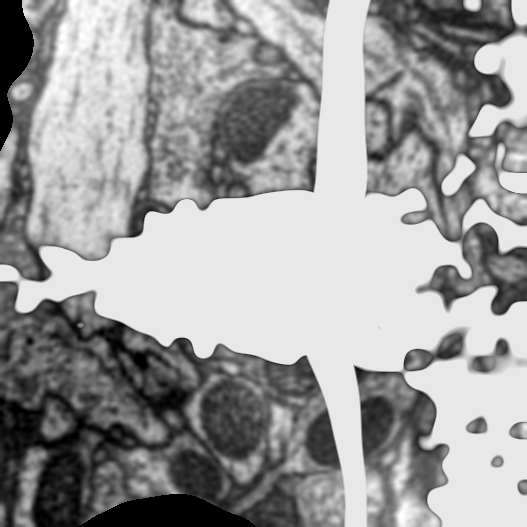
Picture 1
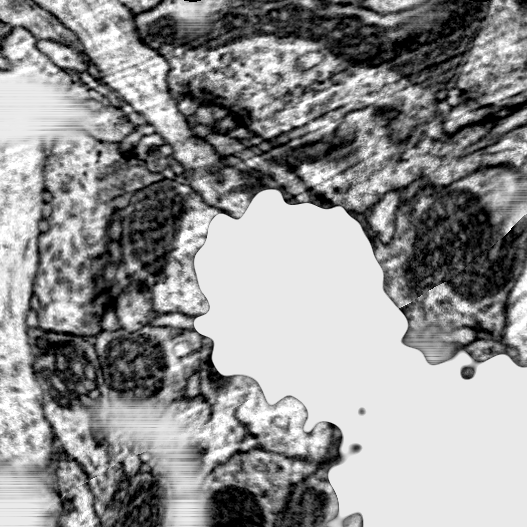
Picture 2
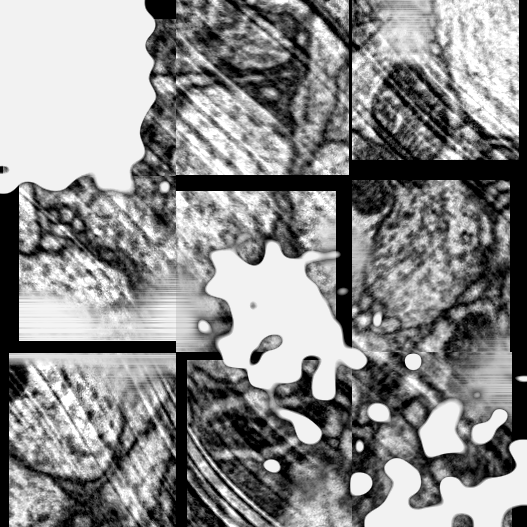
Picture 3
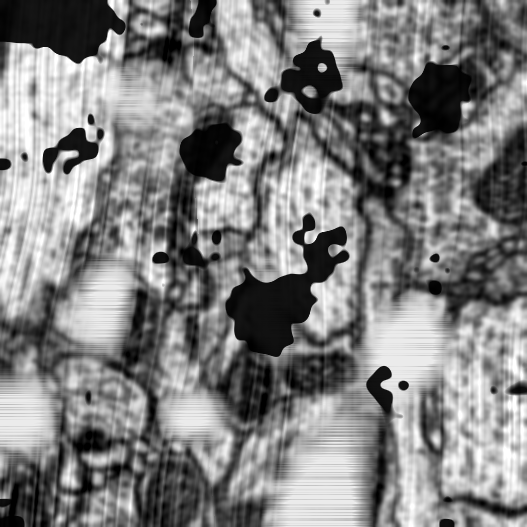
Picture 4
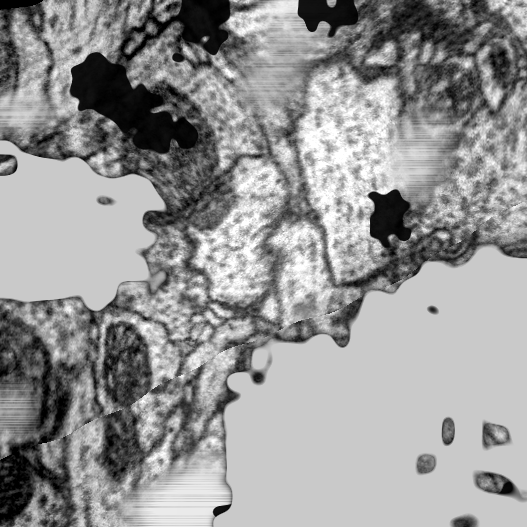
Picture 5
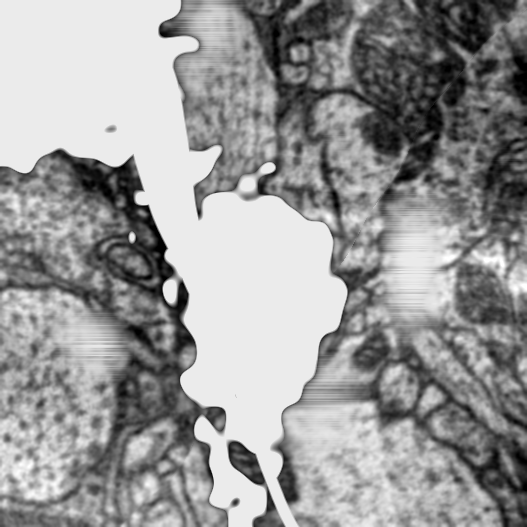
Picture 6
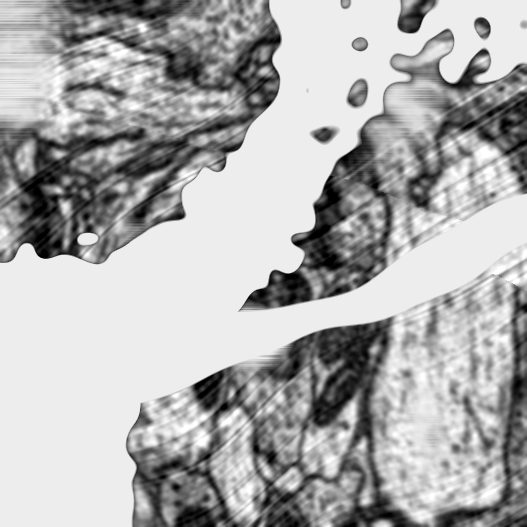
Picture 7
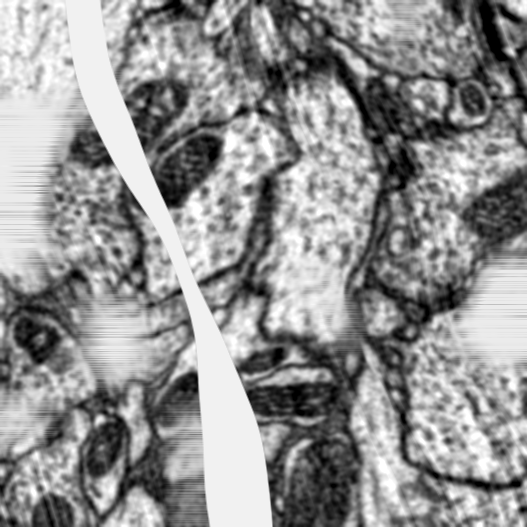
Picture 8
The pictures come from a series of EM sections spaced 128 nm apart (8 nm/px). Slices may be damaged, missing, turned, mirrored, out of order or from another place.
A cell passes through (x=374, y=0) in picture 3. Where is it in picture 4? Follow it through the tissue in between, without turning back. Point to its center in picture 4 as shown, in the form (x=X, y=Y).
(x=160, y=0)

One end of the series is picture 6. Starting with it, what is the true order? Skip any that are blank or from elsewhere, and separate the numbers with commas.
6, 5, 3, 8, 4, 1, 2, 7

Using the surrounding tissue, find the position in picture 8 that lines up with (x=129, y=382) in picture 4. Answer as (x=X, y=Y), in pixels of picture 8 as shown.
(x=75, y=364)

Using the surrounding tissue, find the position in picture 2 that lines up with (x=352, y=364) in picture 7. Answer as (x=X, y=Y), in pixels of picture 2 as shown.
(x=68, y=395)

